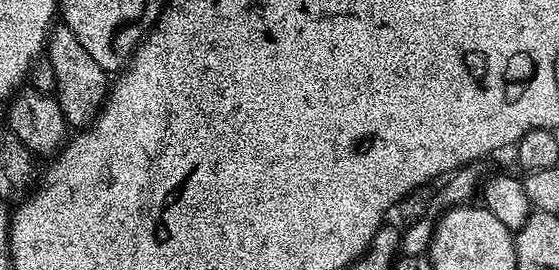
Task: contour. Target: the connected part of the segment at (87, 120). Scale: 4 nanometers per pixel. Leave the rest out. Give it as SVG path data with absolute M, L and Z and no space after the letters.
M64 22L54 23L49 29L47 59L55 72L55 99L63 110L66 125L73 130L89 127L105 105L105 98L111 87L107 73L99 66L99 62L95 62L95 58L91 58L91 54L87 54L87 50L83 50L79 38L71 34Z

